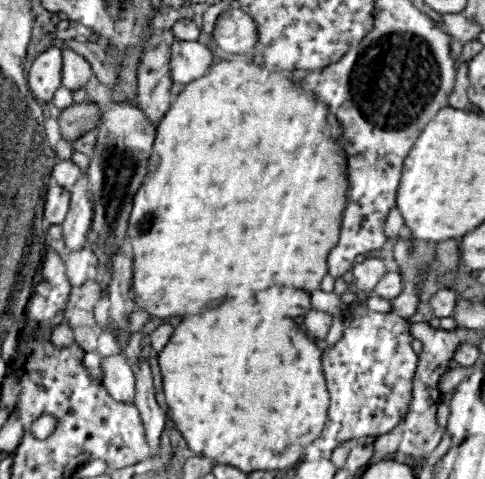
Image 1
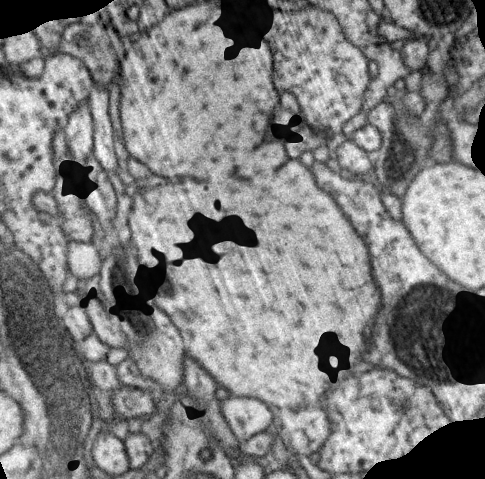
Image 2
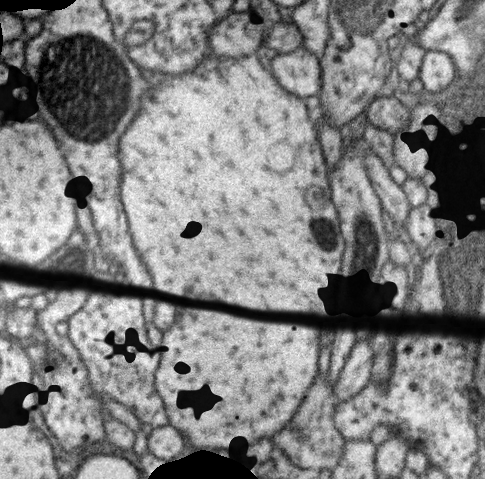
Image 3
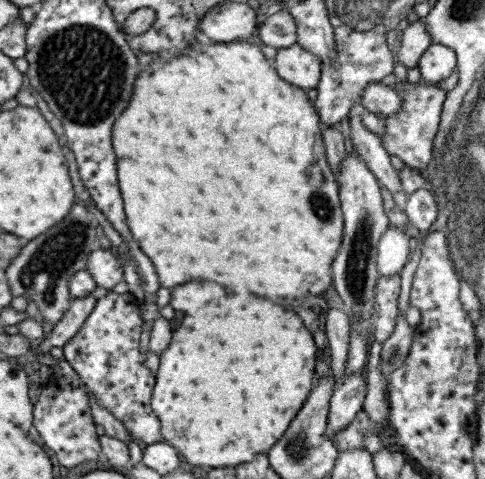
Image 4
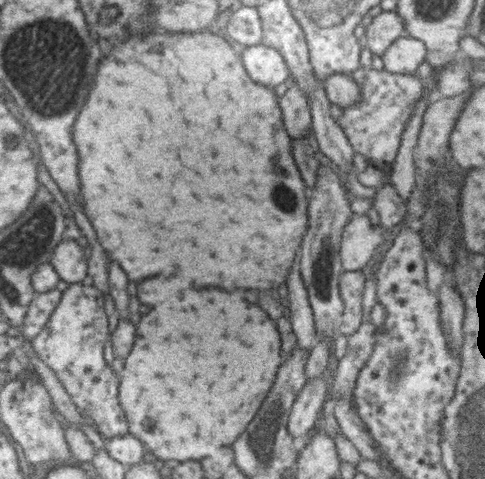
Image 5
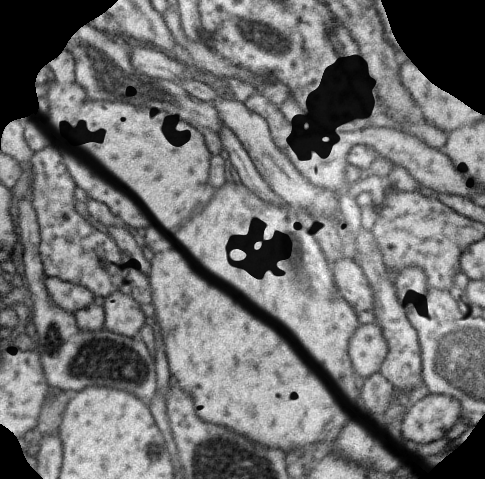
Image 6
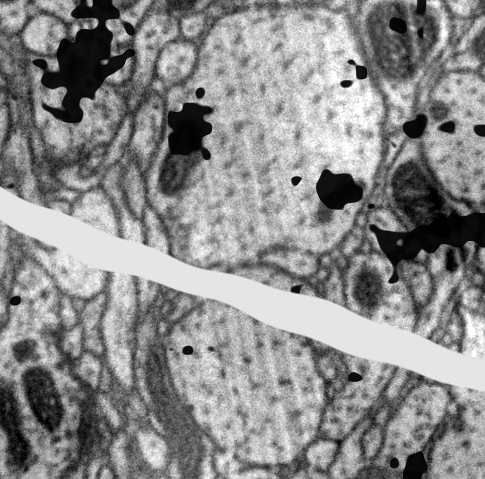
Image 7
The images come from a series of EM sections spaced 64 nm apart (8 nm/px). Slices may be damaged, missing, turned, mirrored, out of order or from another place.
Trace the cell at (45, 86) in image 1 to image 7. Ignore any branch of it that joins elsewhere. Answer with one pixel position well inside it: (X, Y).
(44, 34)

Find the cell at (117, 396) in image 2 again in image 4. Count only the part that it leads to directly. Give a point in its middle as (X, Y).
(381, 101)

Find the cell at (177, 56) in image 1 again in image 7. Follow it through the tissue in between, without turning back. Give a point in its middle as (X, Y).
(178, 61)

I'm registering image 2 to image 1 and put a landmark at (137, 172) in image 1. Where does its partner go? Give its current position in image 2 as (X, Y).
(162, 329)

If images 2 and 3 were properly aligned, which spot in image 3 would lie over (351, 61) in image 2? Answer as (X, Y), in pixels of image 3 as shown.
(83, 341)

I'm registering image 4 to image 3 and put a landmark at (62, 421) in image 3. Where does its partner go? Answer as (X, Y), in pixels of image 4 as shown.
(60, 439)

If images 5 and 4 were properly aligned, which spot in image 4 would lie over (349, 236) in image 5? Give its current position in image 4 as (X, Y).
(381, 240)

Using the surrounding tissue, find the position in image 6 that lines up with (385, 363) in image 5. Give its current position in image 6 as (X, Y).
(257, 47)

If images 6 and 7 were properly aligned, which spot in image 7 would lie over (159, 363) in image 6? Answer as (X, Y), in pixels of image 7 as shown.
(381, 175)

